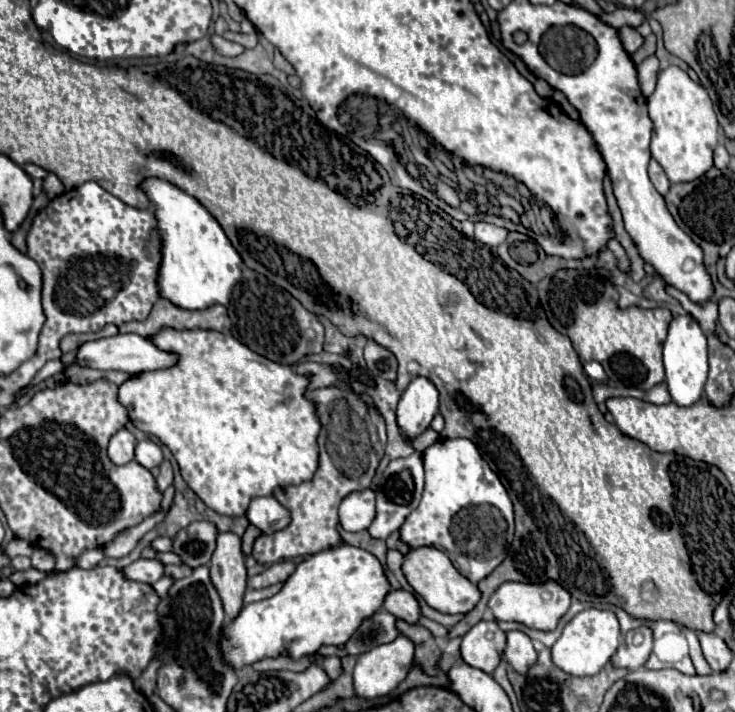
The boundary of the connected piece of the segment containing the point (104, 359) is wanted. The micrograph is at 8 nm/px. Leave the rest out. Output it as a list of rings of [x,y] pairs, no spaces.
[[[127,333],[127,335],[115,335],[107,339],[97,339],[97,341],[87,341],[83,343],[77,353],[75,353],[75,363],[81,367],[89,369],[101,369],[101,371],[125,371],[125,373],[141,373],[141,371],[153,371],[153,369],[163,369],[175,363],[175,355],[159,351],[149,343],[147,337]]]

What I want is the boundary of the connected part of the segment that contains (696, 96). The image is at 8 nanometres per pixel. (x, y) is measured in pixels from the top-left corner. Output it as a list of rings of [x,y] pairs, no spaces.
[[[671,65],[659,73],[657,87],[653,95],[647,97],[649,105],[649,117],[653,121],[653,137],[651,137],[651,155],[653,159],[663,167],[665,175],[671,183],[681,181],[695,181],[701,175],[705,175],[713,167],[713,149],[719,141],[719,123],[717,115],[713,111],[713,103],[705,91],[705,87],[697,81],[693,81],[683,69]]]

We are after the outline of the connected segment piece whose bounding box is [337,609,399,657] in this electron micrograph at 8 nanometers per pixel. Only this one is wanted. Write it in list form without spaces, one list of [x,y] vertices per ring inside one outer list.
[[[381,609],[371,619],[363,621],[363,625],[357,629],[357,633],[345,643],[345,649],[337,651],[339,657],[343,655],[361,655],[381,643],[389,643],[399,635],[395,629],[395,617]]]

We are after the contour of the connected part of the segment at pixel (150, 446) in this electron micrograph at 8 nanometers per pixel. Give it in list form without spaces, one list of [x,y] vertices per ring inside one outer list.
[[[145,439],[145,441],[139,441],[137,447],[135,447],[135,461],[141,463],[145,469],[153,469],[153,467],[159,467],[161,461],[163,461],[163,453],[161,453],[161,447],[155,445],[153,441]]]

